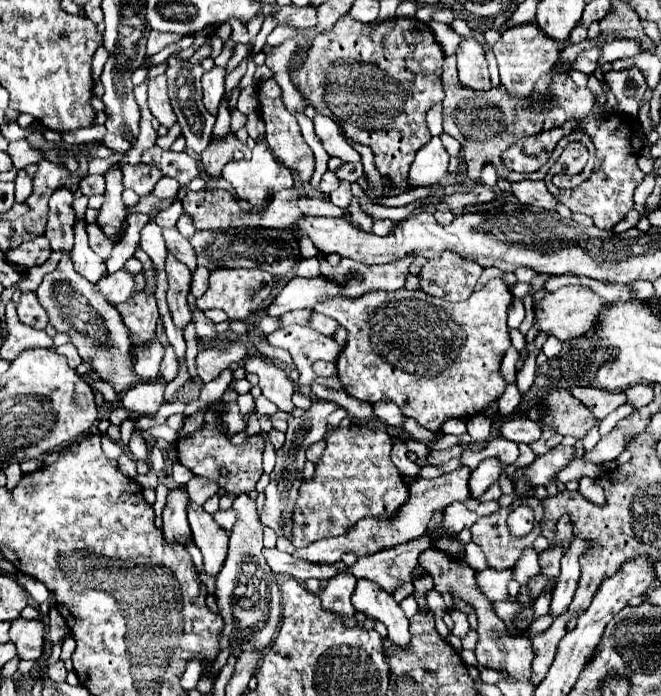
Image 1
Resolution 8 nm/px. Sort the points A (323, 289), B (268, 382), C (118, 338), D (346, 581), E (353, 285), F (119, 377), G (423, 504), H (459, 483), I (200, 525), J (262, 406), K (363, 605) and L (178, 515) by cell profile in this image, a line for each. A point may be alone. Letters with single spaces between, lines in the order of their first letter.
A
B
C F
D
E
G H
I
J
K
L

